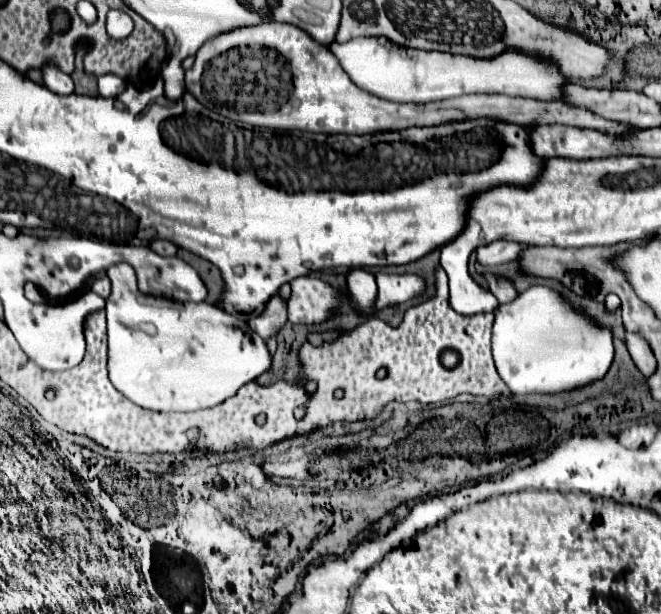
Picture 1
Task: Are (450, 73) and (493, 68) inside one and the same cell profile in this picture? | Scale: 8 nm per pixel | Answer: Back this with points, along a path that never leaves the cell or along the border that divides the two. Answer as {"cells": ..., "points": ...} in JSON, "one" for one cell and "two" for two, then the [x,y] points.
{"cells":"one","points":[[471,71]]}

